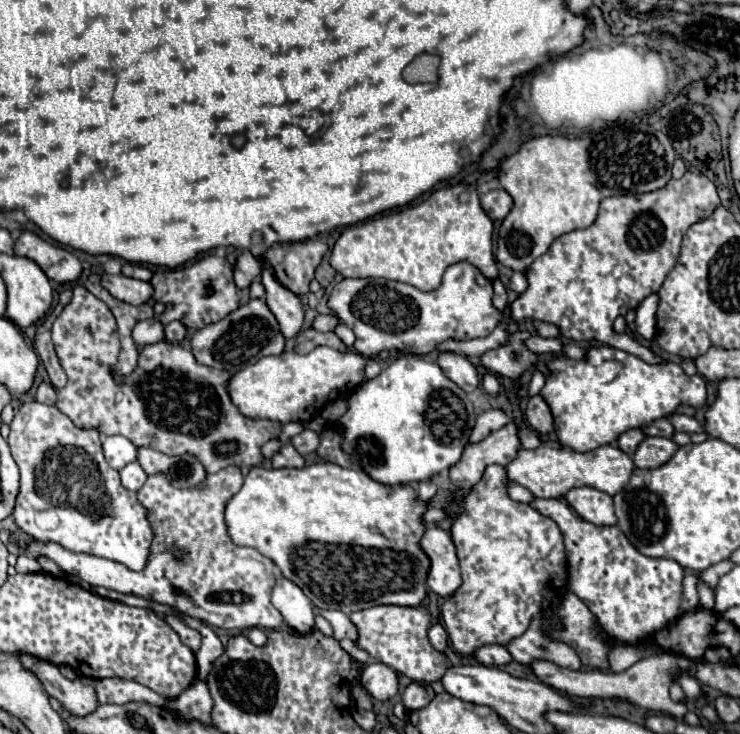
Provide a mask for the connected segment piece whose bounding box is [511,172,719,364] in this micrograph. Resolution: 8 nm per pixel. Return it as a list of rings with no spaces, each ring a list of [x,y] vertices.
[[[685,172],[683,178],[679,180],[671,178],[665,188],[653,192],[605,198],[599,206],[597,220],[589,228],[559,236],[551,244],[551,248],[527,268],[525,274],[529,280],[529,288],[511,304],[511,318],[517,322],[531,318],[549,322],[555,324],[561,336],[567,340],[575,342],[597,340],[599,344],[607,344],[611,348],[629,352],[649,364],[662,362],[663,359],[651,349],[642,346],[627,334],[615,332],[613,322],[617,316],[627,314],[627,310],[635,310],[647,296],[655,294],[661,288],[665,276],[677,262],[681,238],[689,230],[689,226],[709,218],[717,206],[719,206],[719,196],[715,184],[707,176],[691,172]]]

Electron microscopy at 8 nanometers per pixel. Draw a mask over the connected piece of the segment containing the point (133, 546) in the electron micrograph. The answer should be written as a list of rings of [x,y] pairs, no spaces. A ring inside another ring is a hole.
[[[25,402],[11,422],[11,434],[7,442],[9,448],[13,448],[13,458],[21,470],[21,488],[13,512],[15,524],[21,532],[29,534],[35,540],[57,542],[71,552],[85,552],[121,562],[129,570],[139,572],[141,568],[145,568],[153,544],[153,526],[147,518],[149,512],[137,500],[135,492],[129,492],[121,486],[119,472],[103,460],[101,436],[97,430],[77,428],[55,406]]]

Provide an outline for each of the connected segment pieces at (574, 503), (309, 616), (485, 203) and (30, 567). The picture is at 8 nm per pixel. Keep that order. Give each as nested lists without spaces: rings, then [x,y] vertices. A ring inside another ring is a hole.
[[[579,486],[565,494],[565,502],[587,522],[597,526],[615,526],[617,518],[613,514],[613,498],[597,488]]]
[[[281,574],[277,576],[277,584],[273,588],[273,606],[299,634],[307,634],[315,628],[315,616],[309,598],[301,592],[301,588],[297,588],[297,584],[285,580]]]
[[[491,190],[481,196],[481,206],[491,220],[503,220],[513,206],[513,198],[505,190]]]
[[[21,554],[21,556],[17,558],[15,570],[17,570],[17,572],[41,572],[41,566],[39,566],[37,560],[31,560],[31,558],[27,558],[25,554]]]

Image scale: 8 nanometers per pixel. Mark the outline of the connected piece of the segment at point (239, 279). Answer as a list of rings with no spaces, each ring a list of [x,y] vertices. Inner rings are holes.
[[[245,250],[235,264],[235,284],[237,288],[249,288],[255,278],[263,274],[263,262],[261,258],[253,256],[249,250]]]

